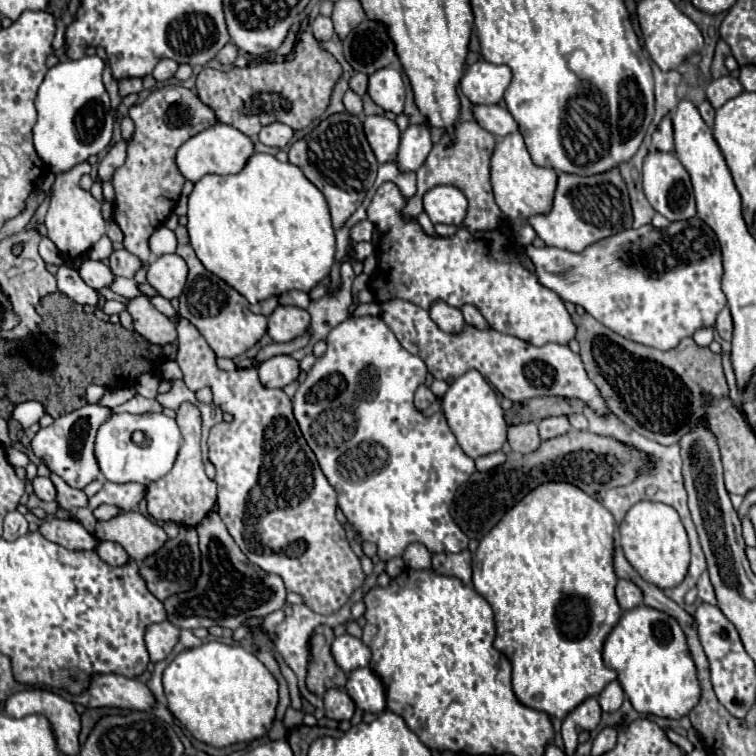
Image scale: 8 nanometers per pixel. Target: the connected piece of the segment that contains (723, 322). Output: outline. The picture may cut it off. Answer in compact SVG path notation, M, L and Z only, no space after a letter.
M725 306L719 316L717 316L717 322L715 322L715 330L719 332L719 336L723 340L731 340L731 334L733 334L733 320L731 320L731 314L729 314L729 308Z

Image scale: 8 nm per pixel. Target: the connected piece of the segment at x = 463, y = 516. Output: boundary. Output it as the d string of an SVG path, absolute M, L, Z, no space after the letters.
M569 430L563 436L543 440L535 452L507 458L505 464L489 472L475 472L469 478L469 482L465 482L457 490L451 514L457 526L469 538L481 540L503 518L503 514L511 506L515 506L529 490L533 490L541 482L565 480L585 490L591 496L599 496L609 488L631 484L639 474L649 472L653 466L655 466L655 460L651 460L645 452L637 450L635 446L617 442L611 436L593 434L589 430Z

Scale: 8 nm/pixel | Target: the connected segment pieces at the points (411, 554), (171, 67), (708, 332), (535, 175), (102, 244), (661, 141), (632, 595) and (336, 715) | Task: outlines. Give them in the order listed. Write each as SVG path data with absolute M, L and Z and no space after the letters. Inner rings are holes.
M409 544L407 550L405 550L405 554L403 554L403 560L405 560L407 568L413 568L413 570L431 568L431 554L421 544Z
M163 58L157 66L155 66L155 70L153 70L153 76L155 76L155 80L159 80L159 82L165 82L165 80L171 80L173 78L173 74L175 74L175 70L177 70L177 62L175 60L169 60L169 58Z
M699 328L693 334L693 340L695 340L697 346L709 346L711 340L713 340L713 328Z
M509 134L497 142L491 158L491 182L495 192L495 202L509 220L523 222L537 214L547 214L553 206L557 172L549 166L537 166L525 146L521 134Z
M103 236L89 252L89 258L91 260L105 260L109 254L113 252L113 246L111 246L111 240L107 236Z
M665 114L663 120L659 122L655 134L653 134L653 146L657 150L673 152L673 124L671 124L671 114Z
M619 580L619 582L617 582L617 600L619 600L619 606L627 612L627 610L633 610L633 608L641 606L641 602L643 602L643 592L641 592L639 586L635 586L633 582L629 582L629 580Z
M333 688L333 690L325 692L323 700L325 700L325 714L327 714L327 718L337 720L337 722L353 718L355 702L351 700L351 696L347 692Z

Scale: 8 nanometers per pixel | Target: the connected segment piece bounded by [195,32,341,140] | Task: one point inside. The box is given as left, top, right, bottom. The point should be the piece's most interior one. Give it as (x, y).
(295, 92)

